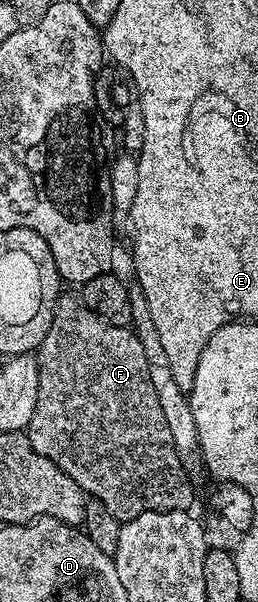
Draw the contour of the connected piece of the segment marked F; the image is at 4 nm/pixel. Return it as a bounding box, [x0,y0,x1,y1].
[27,296,195,523]

